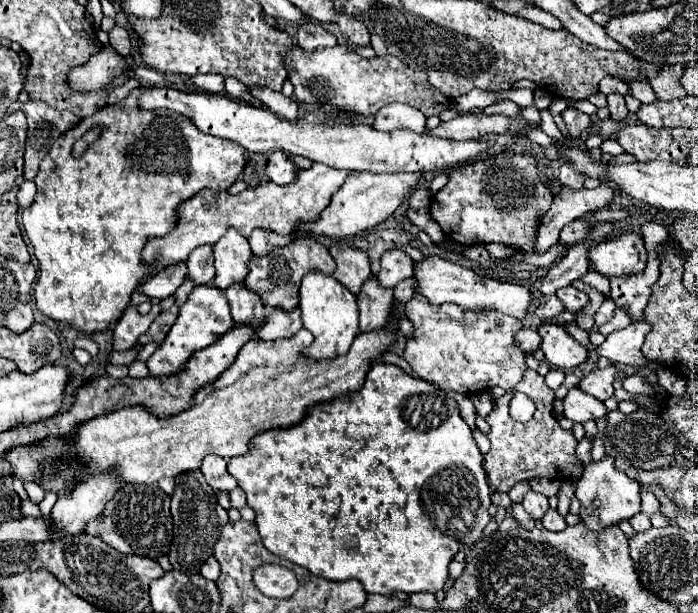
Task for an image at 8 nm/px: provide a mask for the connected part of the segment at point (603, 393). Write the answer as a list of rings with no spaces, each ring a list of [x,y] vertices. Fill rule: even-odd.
[[[610,364],[610,366],[604,368],[604,370],[594,368],[588,376],[584,376],[584,378],[580,380],[580,388],[582,388],[584,392],[592,394],[594,398],[598,398],[598,400],[604,402],[604,400],[610,398],[610,392],[614,392],[612,382],[614,382],[614,376],[616,376],[618,372],[620,372],[620,370],[618,370],[614,364]]]

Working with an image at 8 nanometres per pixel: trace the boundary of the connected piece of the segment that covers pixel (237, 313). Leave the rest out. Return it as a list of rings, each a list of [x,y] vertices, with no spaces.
[[[234,282],[226,288],[226,298],[230,300],[232,318],[236,324],[250,324],[260,326],[268,314],[268,308],[264,306],[258,292],[250,290],[244,282]]]

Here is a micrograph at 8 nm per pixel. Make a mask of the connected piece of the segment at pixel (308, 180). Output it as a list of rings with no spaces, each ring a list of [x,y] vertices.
[[[312,162],[308,170],[298,170],[294,182],[286,186],[276,186],[274,182],[260,182],[258,186],[250,186],[234,196],[226,190],[220,192],[204,188],[180,206],[180,220],[174,232],[162,238],[148,240],[142,256],[146,262],[154,262],[156,272],[160,272],[170,264],[186,260],[188,254],[202,244],[216,244],[216,240],[224,236],[228,228],[238,228],[244,236],[250,236],[250,232],[258,226],[276,230],[280,234],[294,234],[300,224],[318,220],[322,210],[330,204],[330,196],[344,184],[348,176],[350,172],[346,170],[336,170],[326,164]]]

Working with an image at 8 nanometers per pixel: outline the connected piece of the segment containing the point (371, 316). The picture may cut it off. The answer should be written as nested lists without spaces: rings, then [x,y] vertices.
[[[370,276],[362,288],[358,298],[360,310],[360,330],[370,332],[378,330],[388,324],[392,302],[394,302],[394,288],[384,288],[378,284],[376,276]]]

